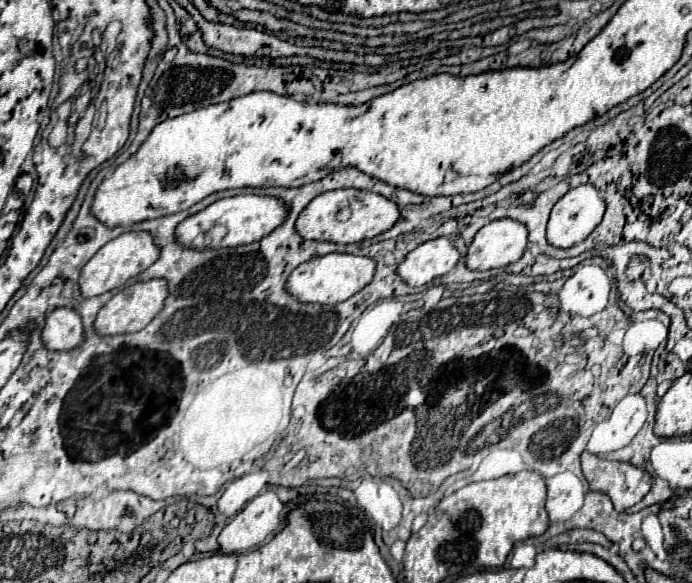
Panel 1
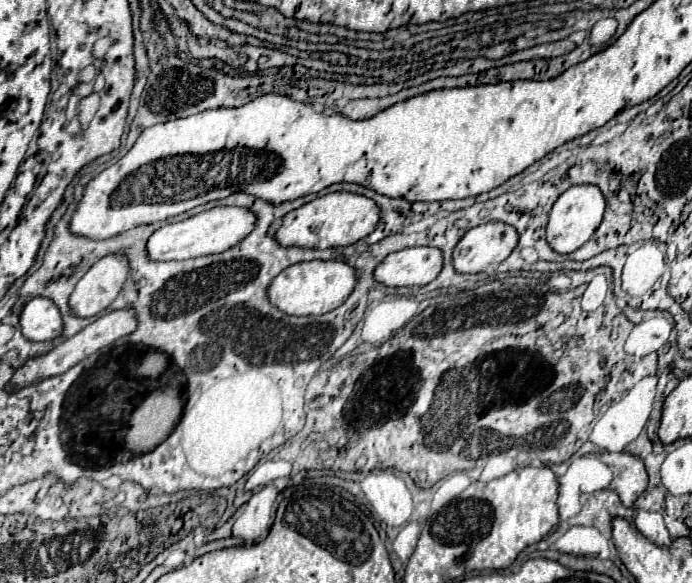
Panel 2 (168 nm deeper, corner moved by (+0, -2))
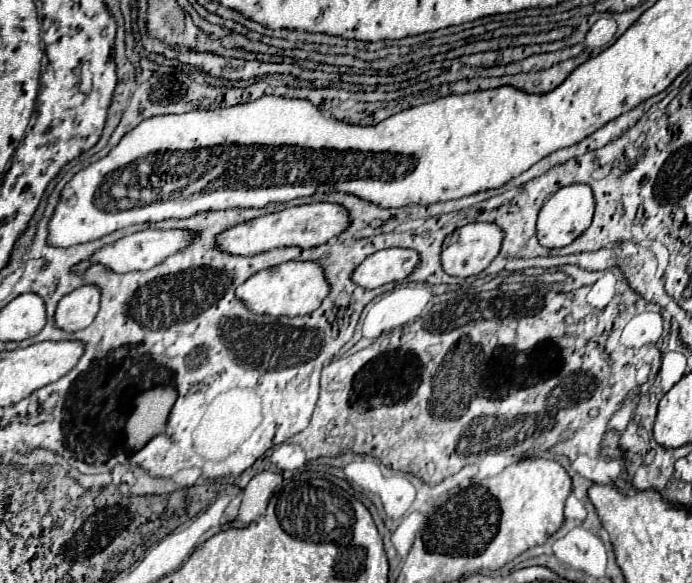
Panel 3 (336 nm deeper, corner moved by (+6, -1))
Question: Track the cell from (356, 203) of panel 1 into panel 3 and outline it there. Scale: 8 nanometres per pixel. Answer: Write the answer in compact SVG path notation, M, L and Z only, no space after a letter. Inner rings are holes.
M315 202L315 204L293 206L275 214L267 214L251 222L243 222L219 234L217 242L221 250L227 250L231 254L241 254L241 256L251 256L251 254L273 250L273 248L285 248L285 246L315 248L343 234L349 228L349 224L351 224L351 216L345 206L333 204L333 202Z

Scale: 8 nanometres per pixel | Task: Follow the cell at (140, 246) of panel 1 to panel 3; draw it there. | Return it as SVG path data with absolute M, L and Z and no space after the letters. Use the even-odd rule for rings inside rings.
M85 284L61 298L55 310L55 324L67 332L87 328L99 312L101 292L97 284Z

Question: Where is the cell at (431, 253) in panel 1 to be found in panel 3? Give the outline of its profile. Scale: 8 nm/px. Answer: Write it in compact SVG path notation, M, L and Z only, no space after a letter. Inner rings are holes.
M385 248L369 258L365 258L355 274L353 280L363 288L377 288L389 282L405 280L417 266L421 264L419 252L409 248Z

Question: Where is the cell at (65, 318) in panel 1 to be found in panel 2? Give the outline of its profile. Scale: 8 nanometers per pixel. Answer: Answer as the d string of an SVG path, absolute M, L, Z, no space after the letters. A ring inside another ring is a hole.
M33 297L25 303L19 315L21 333L29 341L51 341L63 331L63 321L57 305L45 297Z

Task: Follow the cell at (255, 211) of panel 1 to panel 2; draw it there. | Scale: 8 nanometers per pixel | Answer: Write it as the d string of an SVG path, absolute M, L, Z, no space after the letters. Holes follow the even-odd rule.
M215 207L185 221L159 227L147 241L147 257L151 261L183 261L201 255L223 253L225 249L237 245L243 237L247 237L253 231L253 227L255 227L255 215L249 209Z

